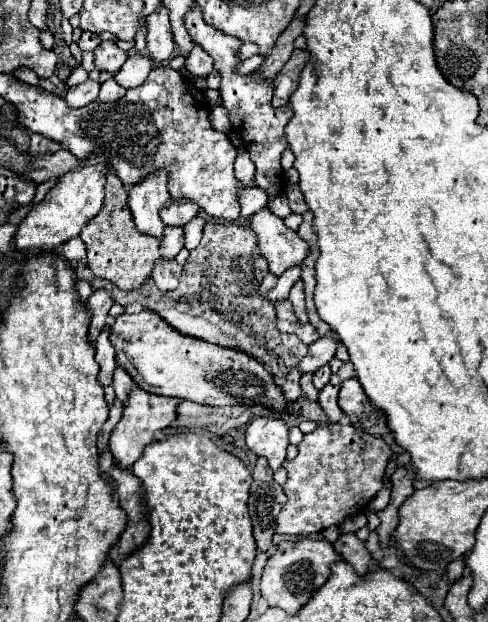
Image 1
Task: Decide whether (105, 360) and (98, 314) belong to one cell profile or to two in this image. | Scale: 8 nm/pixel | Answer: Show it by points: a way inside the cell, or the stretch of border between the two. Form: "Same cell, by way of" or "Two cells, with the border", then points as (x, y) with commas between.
Two cells, with the border (94, 345), (96, 344), (96, 339), (100, 336), (100, 333), (104, 330), (104, 327), (106, 327), (107, 324), (110, 324)

